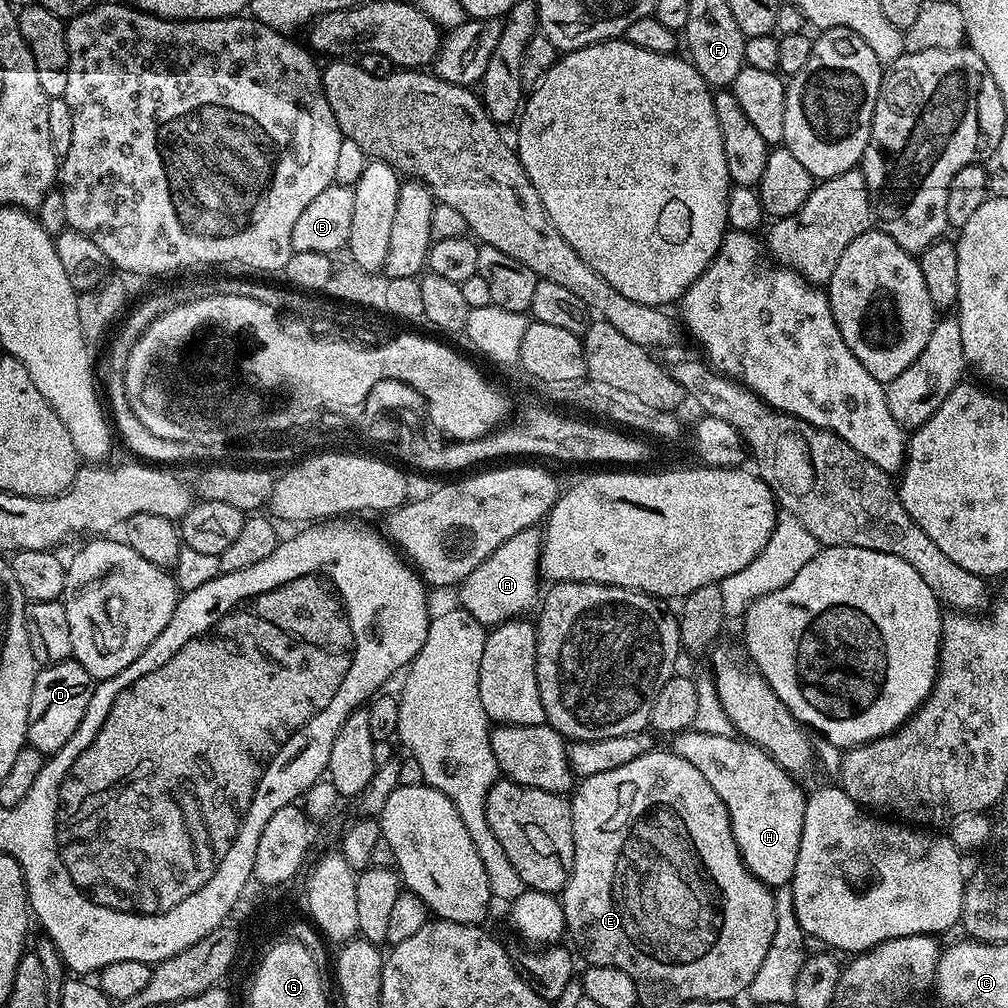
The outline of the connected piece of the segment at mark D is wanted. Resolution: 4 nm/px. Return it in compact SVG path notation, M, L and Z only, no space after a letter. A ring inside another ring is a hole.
M75 658L41 667L36 673L34 694L30 694L27 743L45 754L62 750L90 706L93 687L92 675Z

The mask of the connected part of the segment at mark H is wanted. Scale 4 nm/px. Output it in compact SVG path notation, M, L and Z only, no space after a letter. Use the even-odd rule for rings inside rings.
M685 730L671 738L671 752L686 758L722 798L744 865L766 885L791 884L806 814L806 792L796 785L797 777L764 748L735 735L718 737Z

